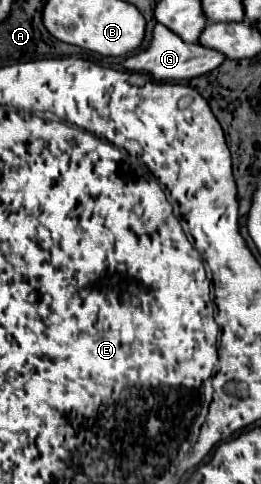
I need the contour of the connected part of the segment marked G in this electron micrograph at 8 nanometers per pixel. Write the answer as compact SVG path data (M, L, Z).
M160 23L152 31L152 39L148 45L148 51L140 51L126 61L122 61L122 67L126 71L136 71L136 73L148 73L152 81L180 81L180 79L192 79L196 75L204 75L212 71L212 67L218 67L224 61L222 55L216 55L216 51L208 51L200 47L198 43L190 45L184 43L182 39L176 39L172 31L166 27L160 27Z

